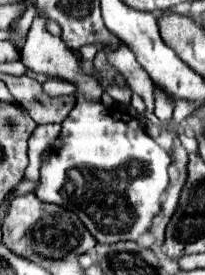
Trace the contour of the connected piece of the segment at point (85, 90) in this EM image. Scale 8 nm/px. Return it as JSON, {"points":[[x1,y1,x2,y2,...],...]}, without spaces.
{"points":[[37,16,27,34,27,48,21,50,21,62,27,70,35,74,43,74,49,78,59,78,71,82,75,86,77,104,71,114,61,124,61,148,49,156,47,162,41,166,41,178,37,182,35,196,43,202,59,204,71,212,75,212,87,230,97,238,99,244,113,244,121,240,137,240,145,232,149,232,153,218,161,212,161,196,169,186,169,154,143,130,137,118,123,120,119,114,113,114,113,108,105,108,101,104,103,84,97,76,85,74,79,66,77,56,65,46,65,42,51,32,47,32,47,18]]}

